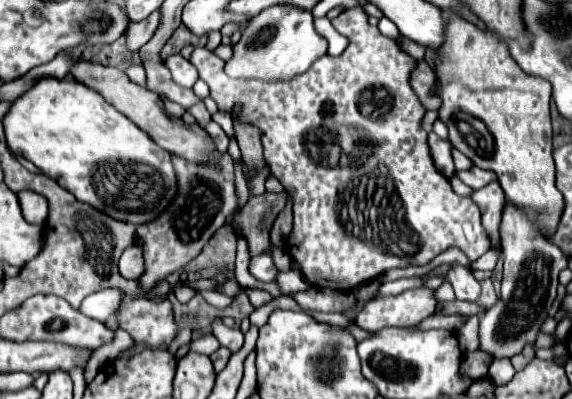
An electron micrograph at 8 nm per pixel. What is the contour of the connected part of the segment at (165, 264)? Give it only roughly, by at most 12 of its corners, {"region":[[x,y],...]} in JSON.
{"region":[[174,156],[176,202],[138,228],[140,290],[192,262],[236,210],[234,166]]}

